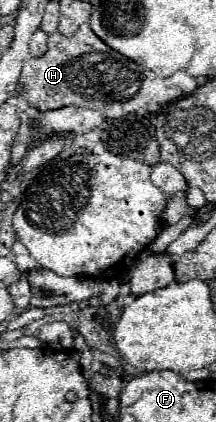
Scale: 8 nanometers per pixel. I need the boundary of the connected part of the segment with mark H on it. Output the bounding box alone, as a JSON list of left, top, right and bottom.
[20,25,200,119]

